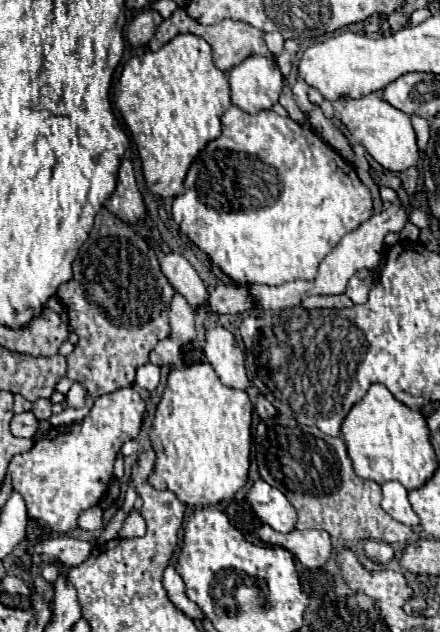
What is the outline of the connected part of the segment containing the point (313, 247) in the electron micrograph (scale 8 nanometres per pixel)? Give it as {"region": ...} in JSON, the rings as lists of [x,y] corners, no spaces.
{"region":[[[232,105],[222,115],[222,135],[218,139],[210,141],[198,153],[198,157],[192,161],[188,175],[184,179],[184,193],[174,197],[174,205],[172,205],[172,217],[180,225],[180,231],[198,249],[202,249],[212,259],[214,265],[218,265],[228,277],[232,277],[238,283],[262,283],[262,285],[282,285],[282,283],[296,281],[296,279],[312,281],[316,277],[320,261],[340,243],[340,239],[346,233],[354,231],[360,223],[368,221],[370,215],[372,215],[372,197],[370,197],[370,191],[366,189],[366,185],[358,179],[356,169],[350,163],[346,163],[332,147],[328,147],[310,127],[304,127],[304,125],[292,121],[290,117],[280,117],[272,109],[250,115],[236,105]]]}

